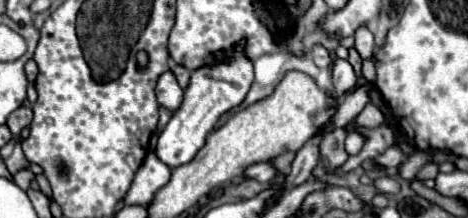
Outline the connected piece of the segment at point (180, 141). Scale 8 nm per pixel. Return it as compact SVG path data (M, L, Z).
M237 44L229 54L219 54L219 64L205 66L191 72L191 82L185 90L185 98L179 110L173 112L171 120L159 134L159 142L155 148L157 158L169 168L177 168L193 160L193 156L203 148L207 134L215 128L217 120L239 106L253 84L253 62L245 60L243 44Z

